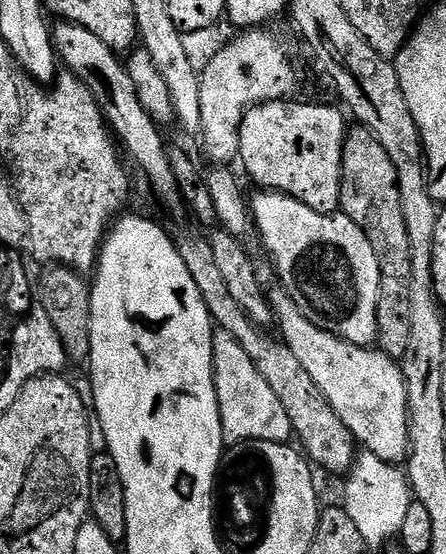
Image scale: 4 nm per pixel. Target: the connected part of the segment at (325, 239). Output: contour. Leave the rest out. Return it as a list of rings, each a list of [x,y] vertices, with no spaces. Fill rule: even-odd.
[[[257,192],[251,198],[253,226],[261,233],[261,242],[277,269],[280,289],[285,290],[295,300],[299,312],[311,320],[311,324],[319,324],[327,332],[339,336],[356,346],[372,347],[377,340],[377,307],[361,306],[361,294],[376,295],[377,292],[377,257],[363,240],[359,229],[346,214],[320,214],[307,204],[295,200],[286,194],[276,192]]]

